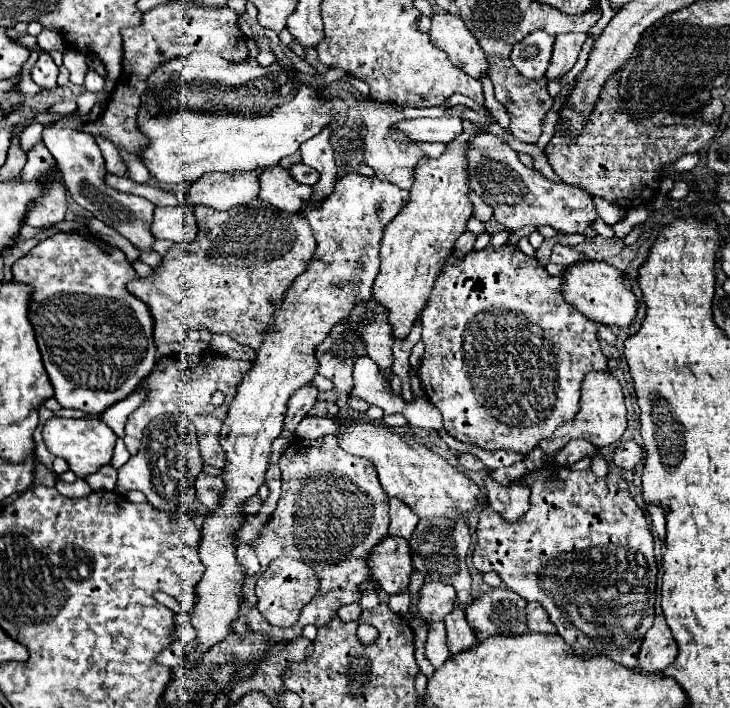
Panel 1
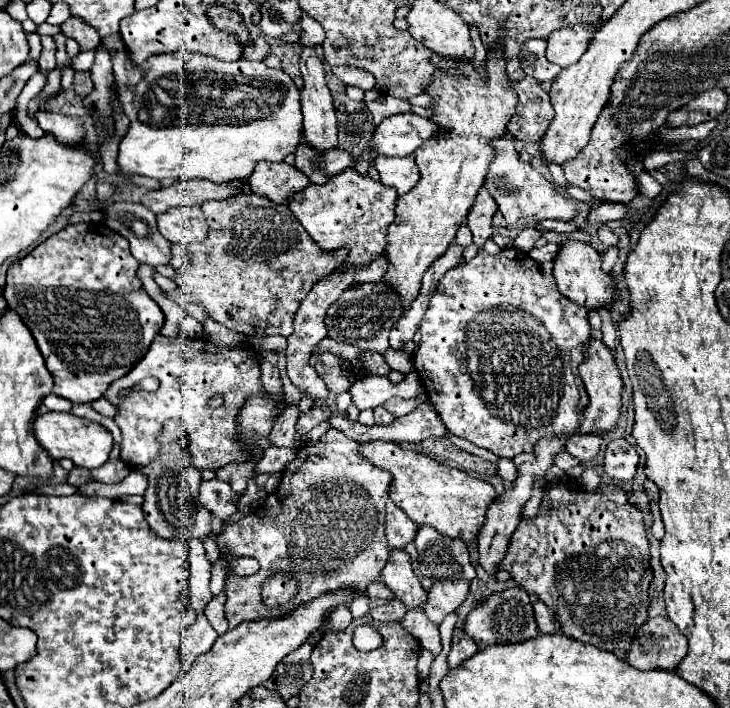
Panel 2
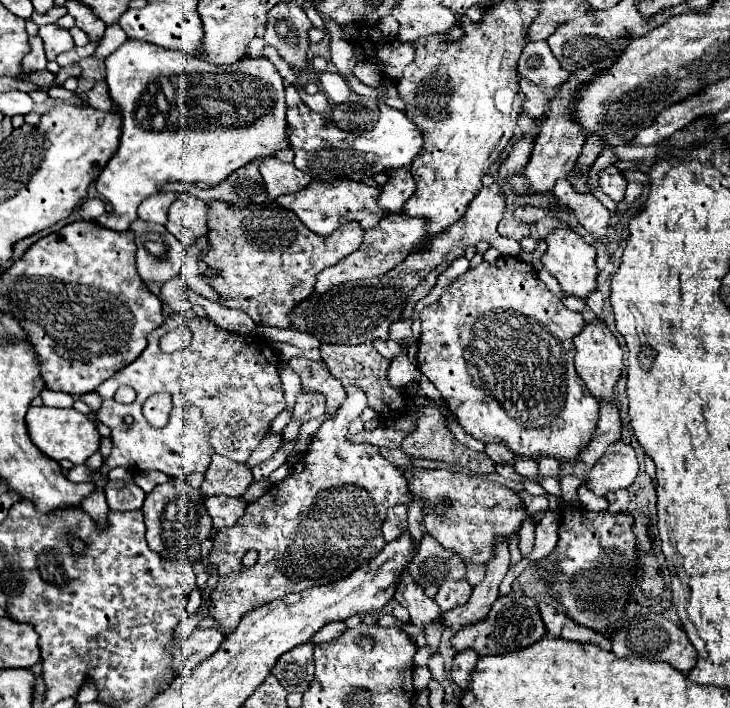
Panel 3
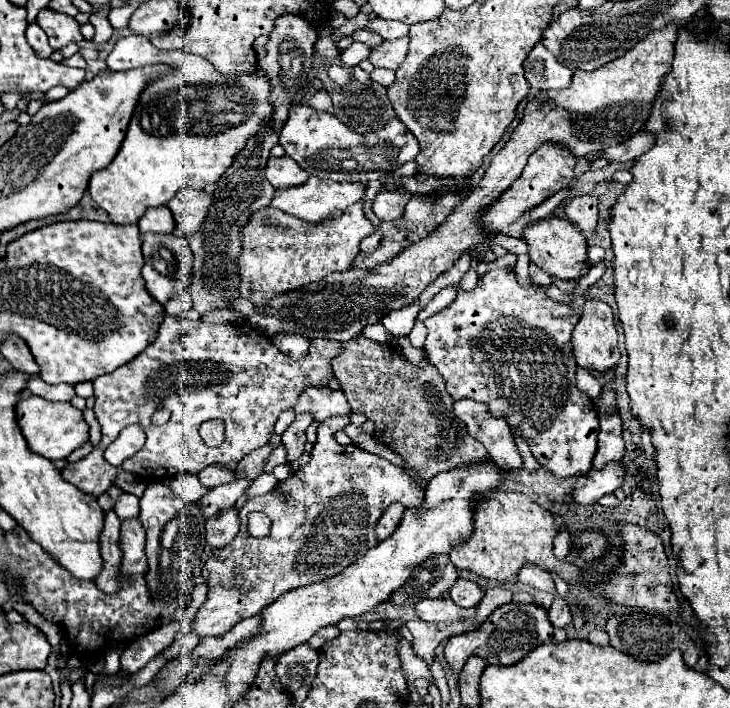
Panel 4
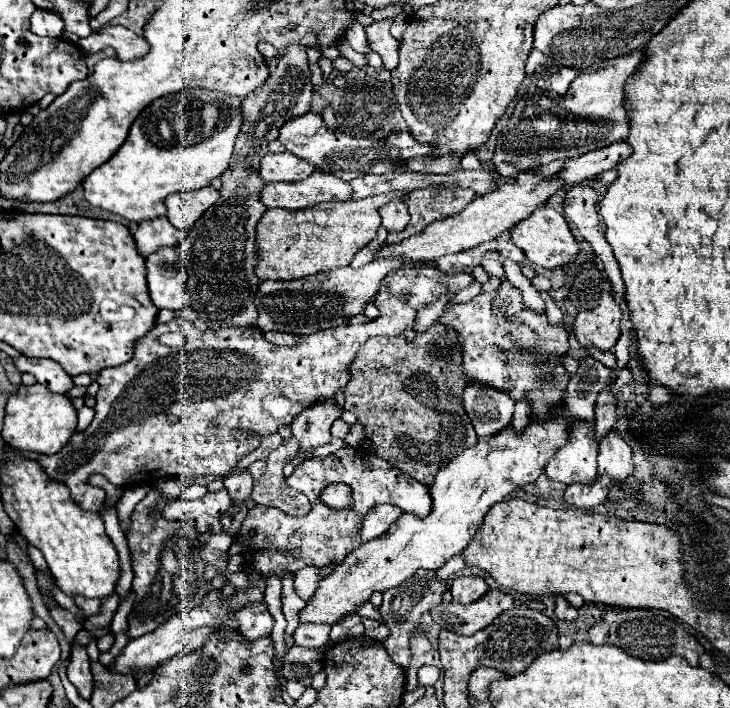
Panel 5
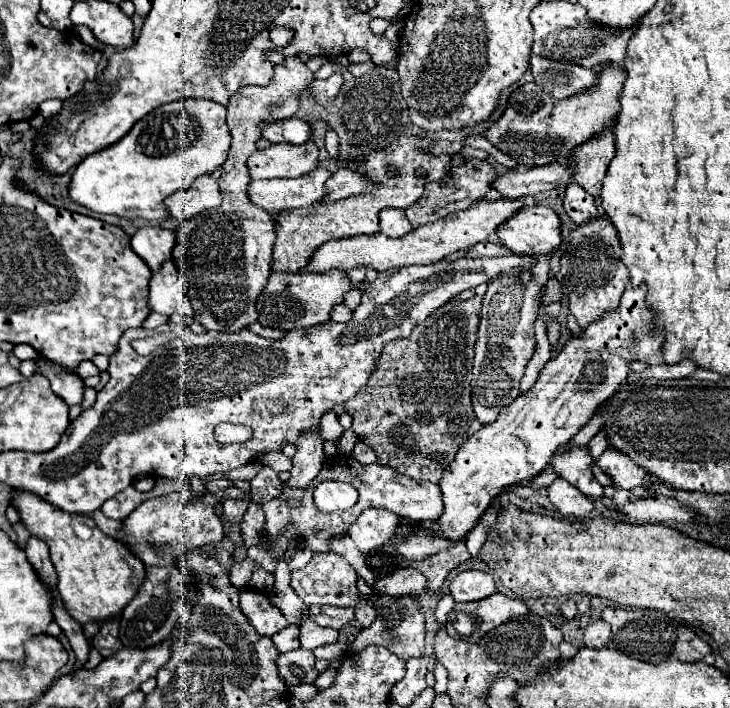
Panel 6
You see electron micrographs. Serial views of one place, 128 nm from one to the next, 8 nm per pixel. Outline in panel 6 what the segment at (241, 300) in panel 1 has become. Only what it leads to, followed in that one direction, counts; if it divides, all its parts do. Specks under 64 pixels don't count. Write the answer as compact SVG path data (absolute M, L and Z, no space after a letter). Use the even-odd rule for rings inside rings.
M402 136L392 146L380 152L370 152L364 160L356 160L358 172L368 180L374 180L378 186L370 194L354 196L348 200L336 202L318 202L308 208L284 210L276 218L276 242L272 252L272 270L274 272L302 272L312 258L312 252L328 240L348 238L366 234L372 236L378 232L378 212L384 208L408 208L414 204L428 182L436 182L450 170L450 156L432 156L422 152L422 146L432 144L430 138L420 136Z

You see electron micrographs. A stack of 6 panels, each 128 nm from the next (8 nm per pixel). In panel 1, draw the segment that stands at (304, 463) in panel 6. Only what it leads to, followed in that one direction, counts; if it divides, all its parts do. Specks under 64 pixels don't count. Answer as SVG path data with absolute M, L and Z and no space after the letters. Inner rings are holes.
M336 324L328 338L316 348L316 358L320 362L318 374L330 378L336 392L348 394L352 390L352 366L366 354L364 342L346 324Z

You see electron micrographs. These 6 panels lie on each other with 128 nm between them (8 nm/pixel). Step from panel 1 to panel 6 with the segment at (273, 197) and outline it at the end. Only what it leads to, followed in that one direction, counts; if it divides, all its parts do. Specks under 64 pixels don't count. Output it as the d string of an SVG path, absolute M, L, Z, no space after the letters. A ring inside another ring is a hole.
M314 142L292 146L274 144L264 150L256 150L248 158L248 170L252 178L300 178L318 166L318 148Z

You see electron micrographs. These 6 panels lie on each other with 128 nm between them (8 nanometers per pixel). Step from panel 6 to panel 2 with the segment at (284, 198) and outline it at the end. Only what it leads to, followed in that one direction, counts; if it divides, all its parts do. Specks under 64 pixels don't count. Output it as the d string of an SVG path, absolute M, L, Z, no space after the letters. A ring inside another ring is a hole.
M346 168L326 184L310 184L304 192L292 196L288 206L320 248L328 252L340 248L348 250L346 262L338 268L344 272L348 266L368 266L384 252L386 230L394 220L396 198L396 188L362 176L356 168Z

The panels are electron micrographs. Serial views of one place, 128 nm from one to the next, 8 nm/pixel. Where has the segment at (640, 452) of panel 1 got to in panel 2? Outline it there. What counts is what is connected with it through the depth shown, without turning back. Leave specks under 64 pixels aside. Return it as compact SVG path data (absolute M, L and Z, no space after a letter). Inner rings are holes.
M624 438L612 440L606 448L604 456L604 472L616 480L616 482L630 482L634 480L638 468L638 452L632 444L628 444Z

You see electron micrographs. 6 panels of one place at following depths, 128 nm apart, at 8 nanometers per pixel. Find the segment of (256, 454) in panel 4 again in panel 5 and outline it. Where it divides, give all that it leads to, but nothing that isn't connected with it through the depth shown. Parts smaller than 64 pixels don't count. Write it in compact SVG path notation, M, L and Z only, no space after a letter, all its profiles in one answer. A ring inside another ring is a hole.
M242 470L238 474L226 476L224 486L230 492L230 498L234 504L244 504L244 500L250 496L250 492L254 488L254 478L246 470Z

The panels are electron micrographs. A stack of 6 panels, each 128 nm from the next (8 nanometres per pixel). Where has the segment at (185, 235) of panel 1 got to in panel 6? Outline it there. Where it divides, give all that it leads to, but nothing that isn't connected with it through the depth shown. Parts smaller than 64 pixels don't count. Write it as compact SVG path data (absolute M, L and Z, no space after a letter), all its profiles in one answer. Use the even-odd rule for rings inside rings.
M200 176L188 190L176 192L166 198L166 206L170 208L170 216L174 222L184 224L184 220L194 218L196 214L214 208L222 202L222 194L218 182L212 176Z

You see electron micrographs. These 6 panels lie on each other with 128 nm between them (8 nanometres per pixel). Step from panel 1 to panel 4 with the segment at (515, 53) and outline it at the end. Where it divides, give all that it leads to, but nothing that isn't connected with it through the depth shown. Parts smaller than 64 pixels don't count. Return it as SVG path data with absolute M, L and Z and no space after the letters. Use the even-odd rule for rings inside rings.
M538 42L528 58L524 60L524 72L526 80L532 88L538 90L552 90L552 88L568 88L572 82L572 72L562 66L546 48L542 42Z

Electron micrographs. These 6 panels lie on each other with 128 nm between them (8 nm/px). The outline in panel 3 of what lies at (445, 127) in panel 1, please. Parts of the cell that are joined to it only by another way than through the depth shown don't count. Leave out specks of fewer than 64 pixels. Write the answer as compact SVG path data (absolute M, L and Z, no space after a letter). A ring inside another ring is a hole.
M294 84L286 88L286 104L288 104L288 138L290 146L296 154L294 166L298 170L308 172L314 180L332 182L338 178L350 178L350 180L364 180L364 176L374 176L378 172L386 172L390 168L410 166L412 158L420 154L422 150L422 132L408 116L400 110L394 110L386 106L384 100L376 100L380 118L376 126L370 132L364 134L350 134L338 130L334 124L326 126L324 118L320 114L312 112L300 98L300 92Z

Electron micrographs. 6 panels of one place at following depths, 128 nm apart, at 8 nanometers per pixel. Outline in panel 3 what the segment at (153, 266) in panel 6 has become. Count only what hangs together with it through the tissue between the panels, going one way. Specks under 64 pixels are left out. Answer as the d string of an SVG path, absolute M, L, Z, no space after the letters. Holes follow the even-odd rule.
M158 192L156 196L148 196L140 206L138 206L138 216L142 220L150 220L156 224L164 224L168 216L170 204L180 196L178 192Z

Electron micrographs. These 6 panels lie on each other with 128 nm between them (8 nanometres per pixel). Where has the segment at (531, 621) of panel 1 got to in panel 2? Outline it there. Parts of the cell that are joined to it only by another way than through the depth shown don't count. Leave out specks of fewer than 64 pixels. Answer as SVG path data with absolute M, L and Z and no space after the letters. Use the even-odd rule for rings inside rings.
M534 602L534 618L540 634L556 634L560 632L560 624L556 622L554 612L544 602Z

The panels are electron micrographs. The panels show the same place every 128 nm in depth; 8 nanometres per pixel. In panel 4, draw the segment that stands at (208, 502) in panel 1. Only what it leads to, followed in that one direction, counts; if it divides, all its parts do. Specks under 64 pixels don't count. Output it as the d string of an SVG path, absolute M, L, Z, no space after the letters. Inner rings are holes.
M228 508L220 516L206 520L206 540L212 548L224 548L238 532L240 516L238 508Z

